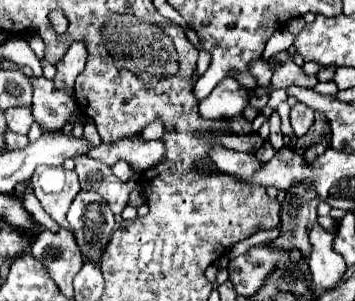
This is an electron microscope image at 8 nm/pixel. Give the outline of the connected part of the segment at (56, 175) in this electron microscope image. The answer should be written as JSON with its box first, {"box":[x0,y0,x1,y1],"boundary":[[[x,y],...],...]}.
{"box":[32,166,82,230],"boundary":[[[38,166],[32,174],[32,184],[36,198],[40,200],[42,208],[50,214],[50,218],[56,220],[62,228],[72,230],[72,226],[66,220],[66,212],[76,194],[82,190],[78,174],[74,170],[64,170],[62,166]]]}

